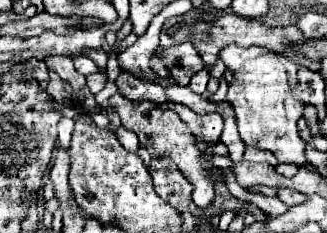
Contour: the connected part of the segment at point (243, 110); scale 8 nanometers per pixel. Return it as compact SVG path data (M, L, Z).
M228 46L222 50L220 60L234 74L234 80L228 88L228 100L234 106L240 138L244 140L244 144L272 152L278 158L278 162L294 164L298 168L310 164L306 158L306 142L298 136L296 128L304 104L294 100L292 96L292 90L296 88L298 66L280 54L256 46L252 48Z

